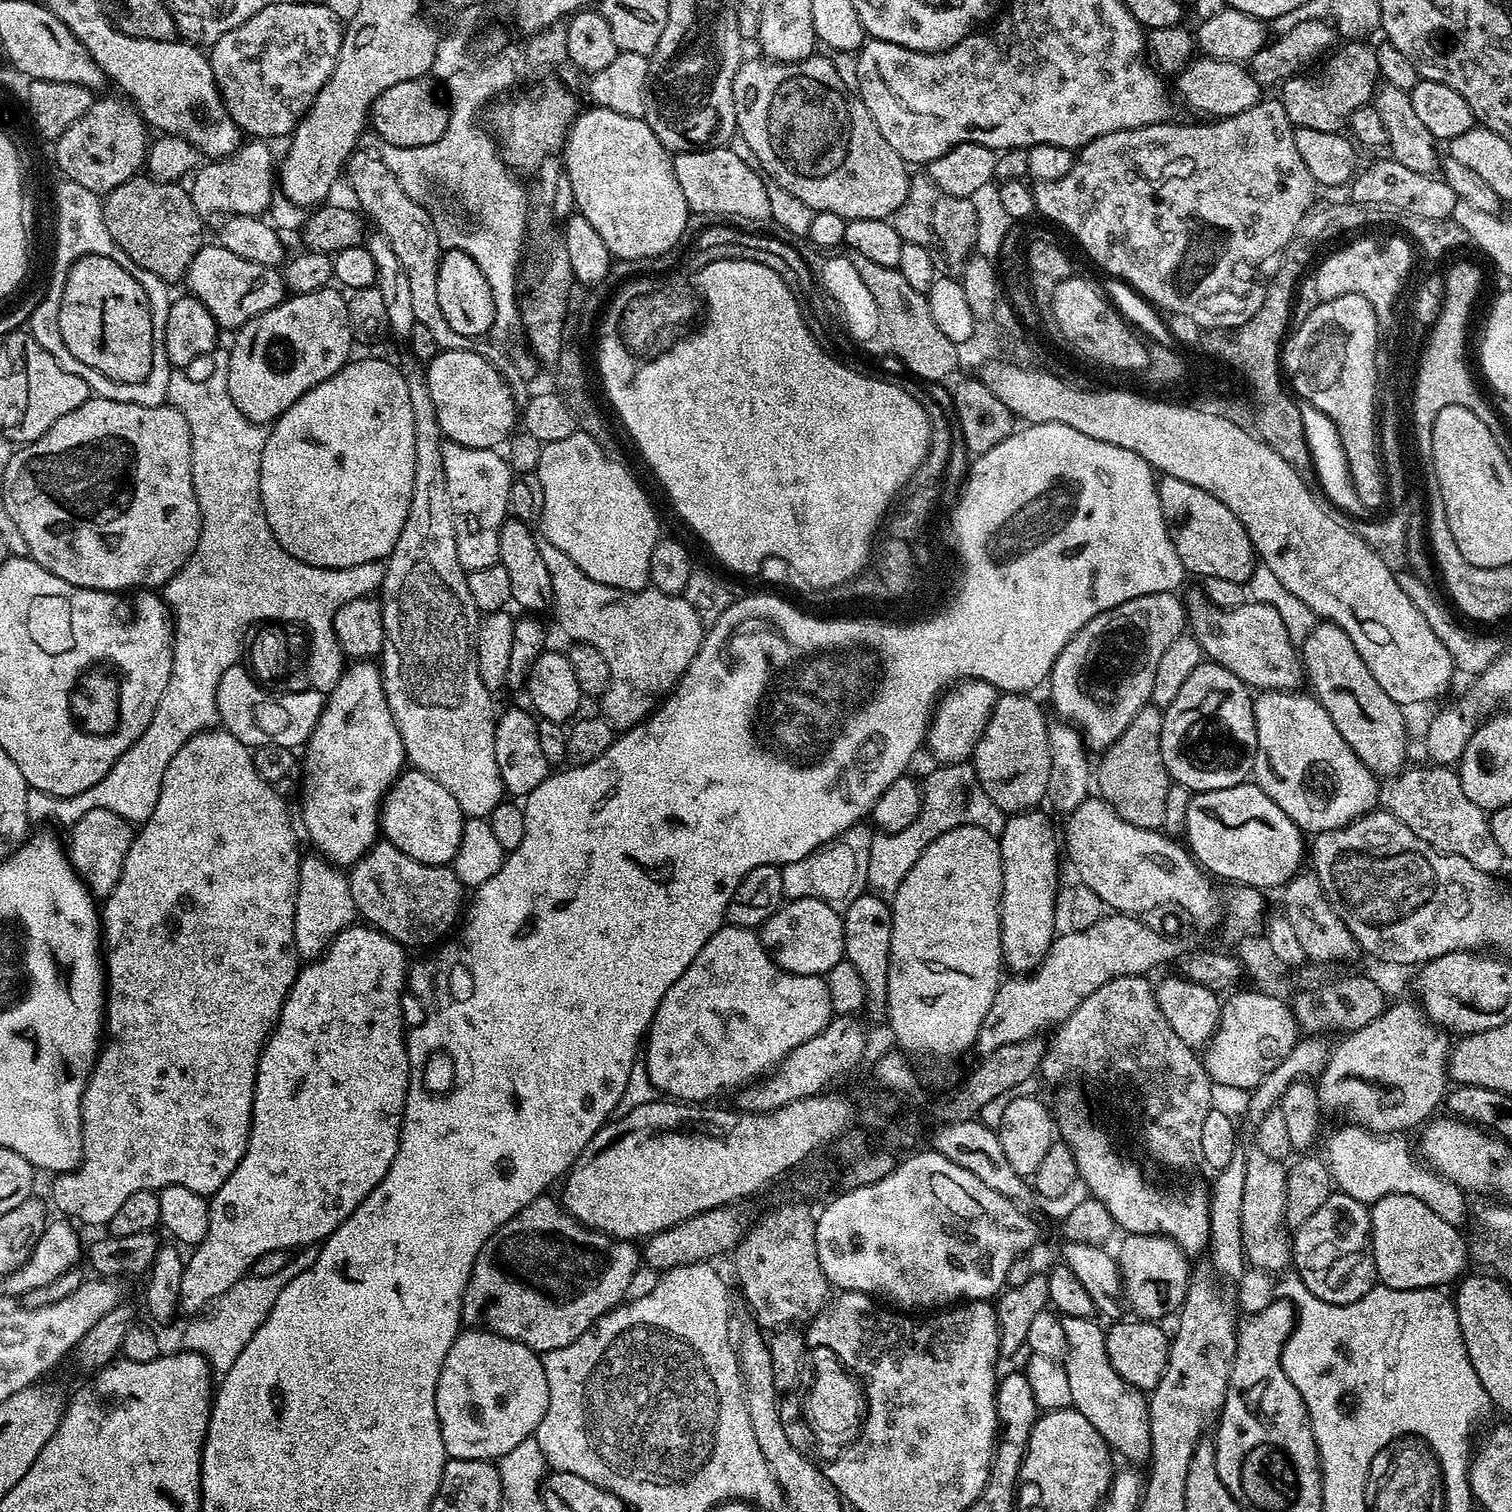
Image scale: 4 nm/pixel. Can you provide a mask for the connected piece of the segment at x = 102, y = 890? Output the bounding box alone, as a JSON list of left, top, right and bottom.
[66,810,134,898]

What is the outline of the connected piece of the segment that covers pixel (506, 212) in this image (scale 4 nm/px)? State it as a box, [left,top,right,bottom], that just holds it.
[390,94,538,382]

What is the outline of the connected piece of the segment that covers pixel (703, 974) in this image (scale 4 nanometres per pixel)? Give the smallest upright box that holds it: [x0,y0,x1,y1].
[642,923,833,1106]

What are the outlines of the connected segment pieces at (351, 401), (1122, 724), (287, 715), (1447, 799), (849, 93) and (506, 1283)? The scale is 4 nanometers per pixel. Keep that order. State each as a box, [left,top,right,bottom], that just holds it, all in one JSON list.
[[260,359,414,568],[1050,592,1186,753],[217,667,325,750],[1382,766,1506,873],[734,54,910,221],[462,1194,642,1354]]

